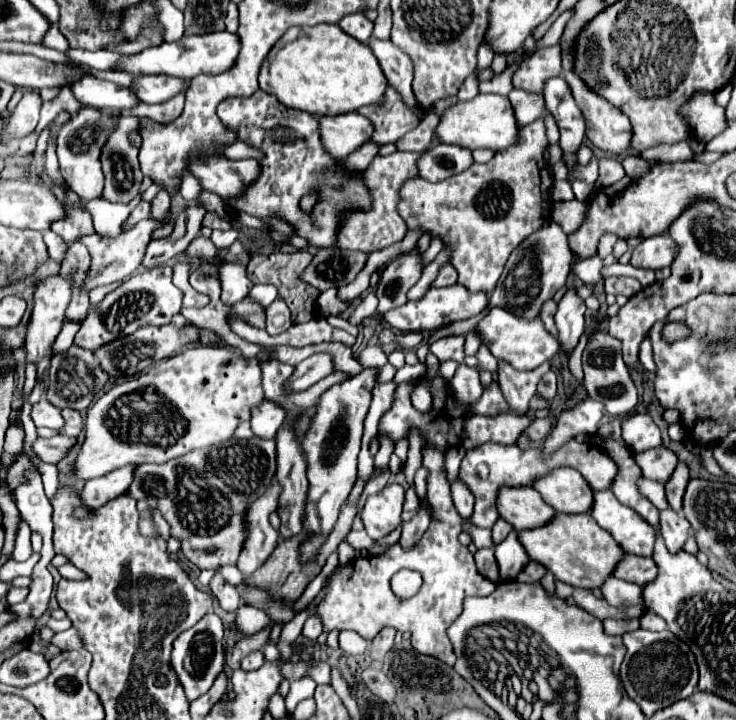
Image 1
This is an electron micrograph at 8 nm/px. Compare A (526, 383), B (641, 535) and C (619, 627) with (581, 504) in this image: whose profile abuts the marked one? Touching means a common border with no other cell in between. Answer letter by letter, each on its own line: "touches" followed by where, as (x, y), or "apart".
A: apart
B: touches (591, 502)
C: apart

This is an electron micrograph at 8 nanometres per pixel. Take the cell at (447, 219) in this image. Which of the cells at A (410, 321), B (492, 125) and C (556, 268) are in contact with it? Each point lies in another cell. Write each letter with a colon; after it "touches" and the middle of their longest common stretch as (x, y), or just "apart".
A: touches (470, 289)
B: touches (512, 143)
C: touches (513, 250)

